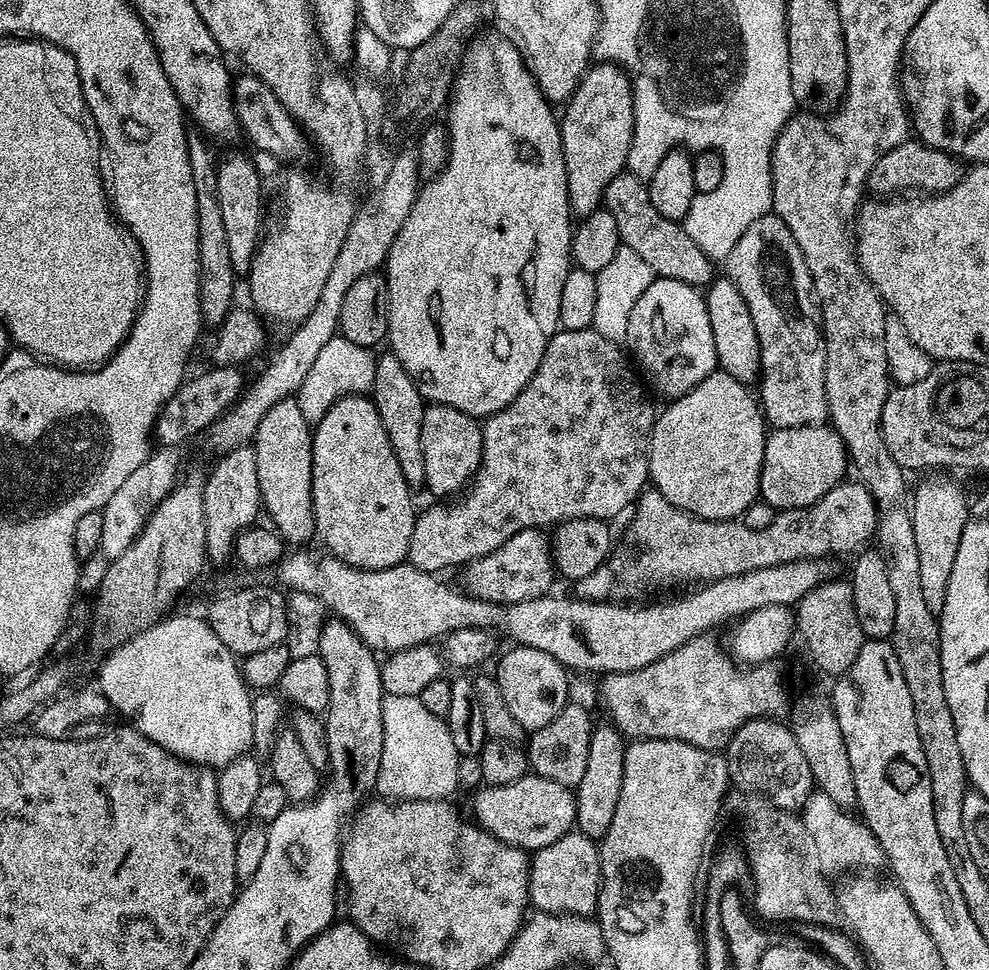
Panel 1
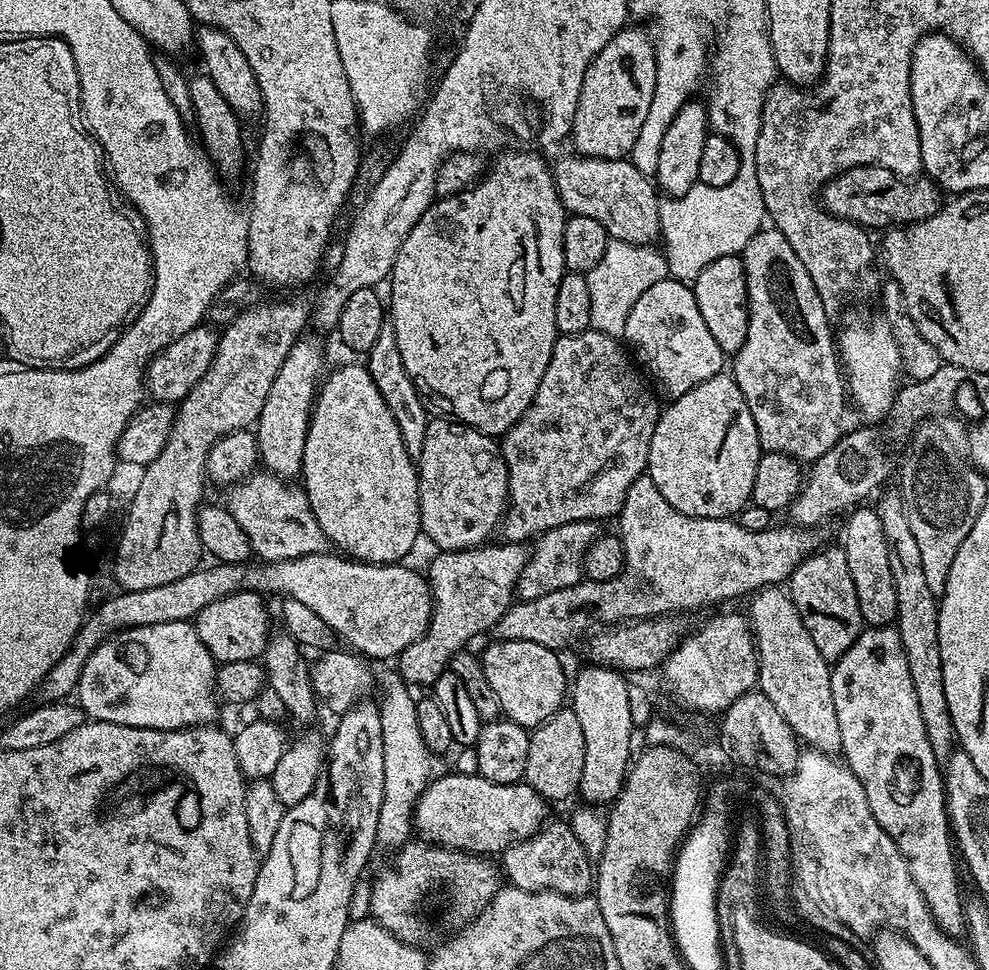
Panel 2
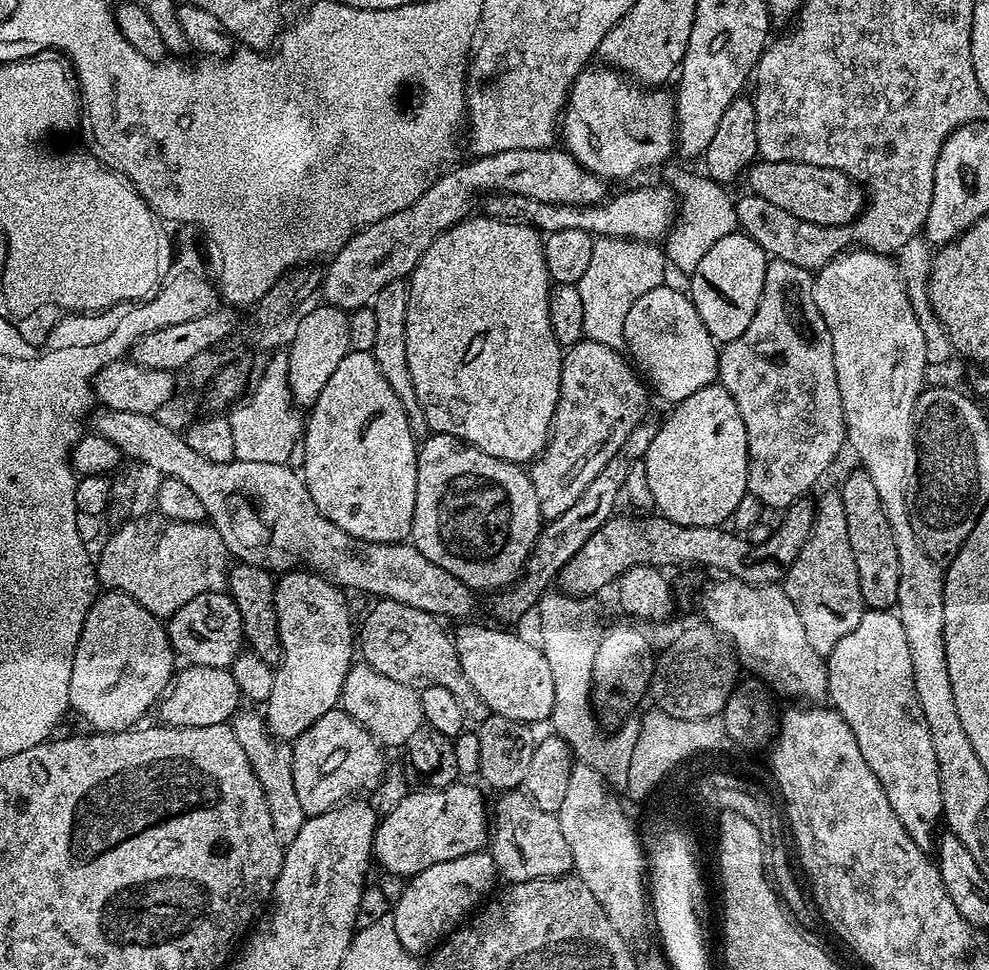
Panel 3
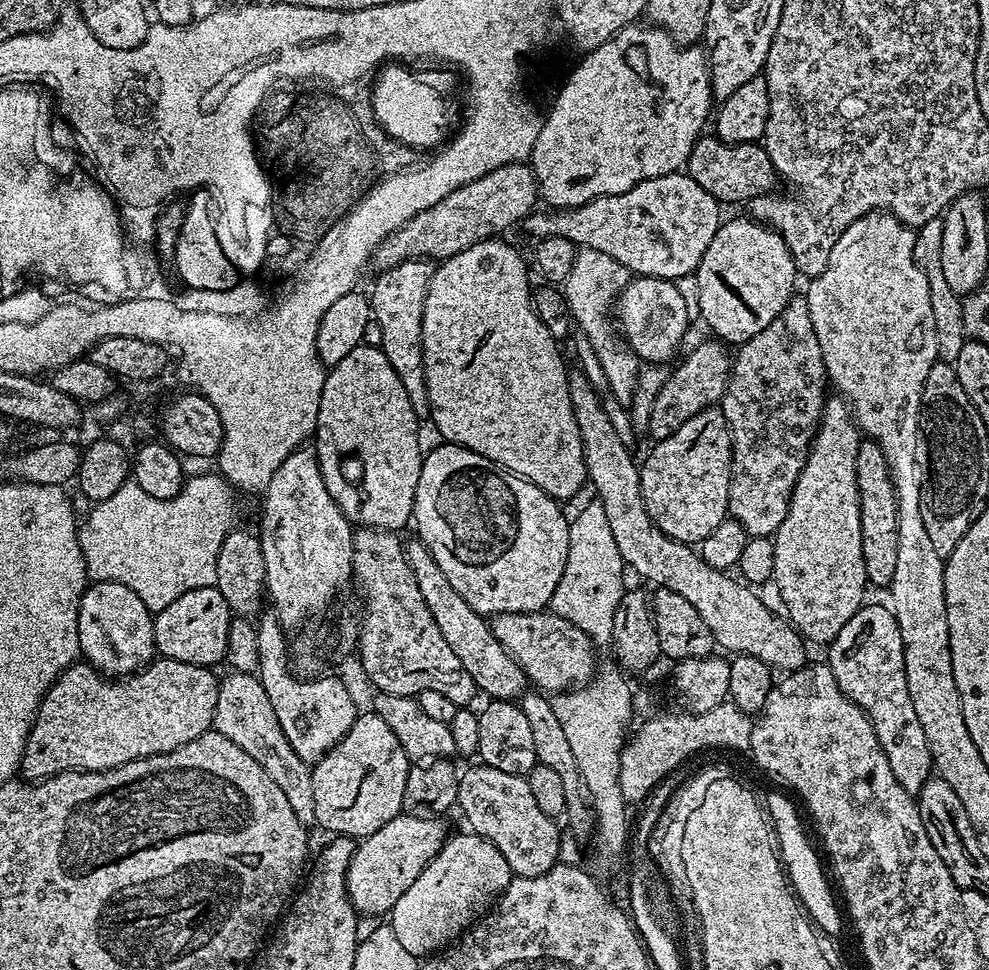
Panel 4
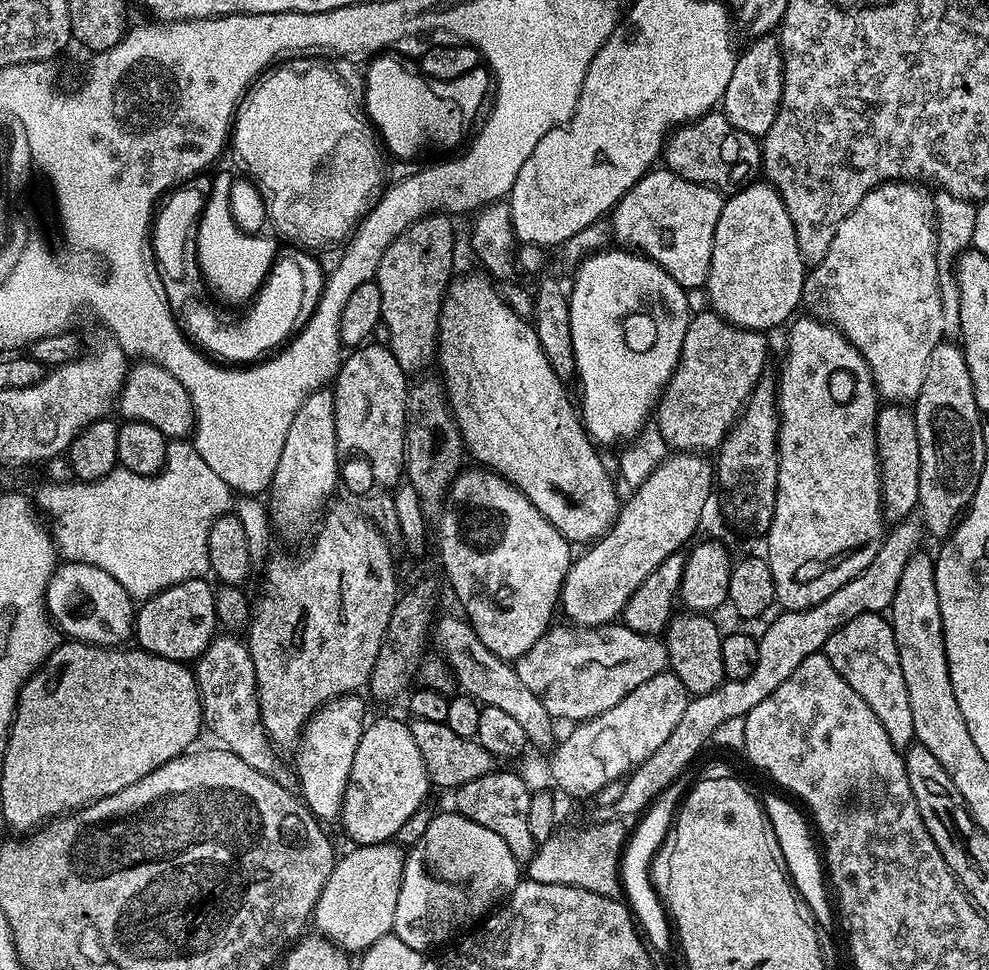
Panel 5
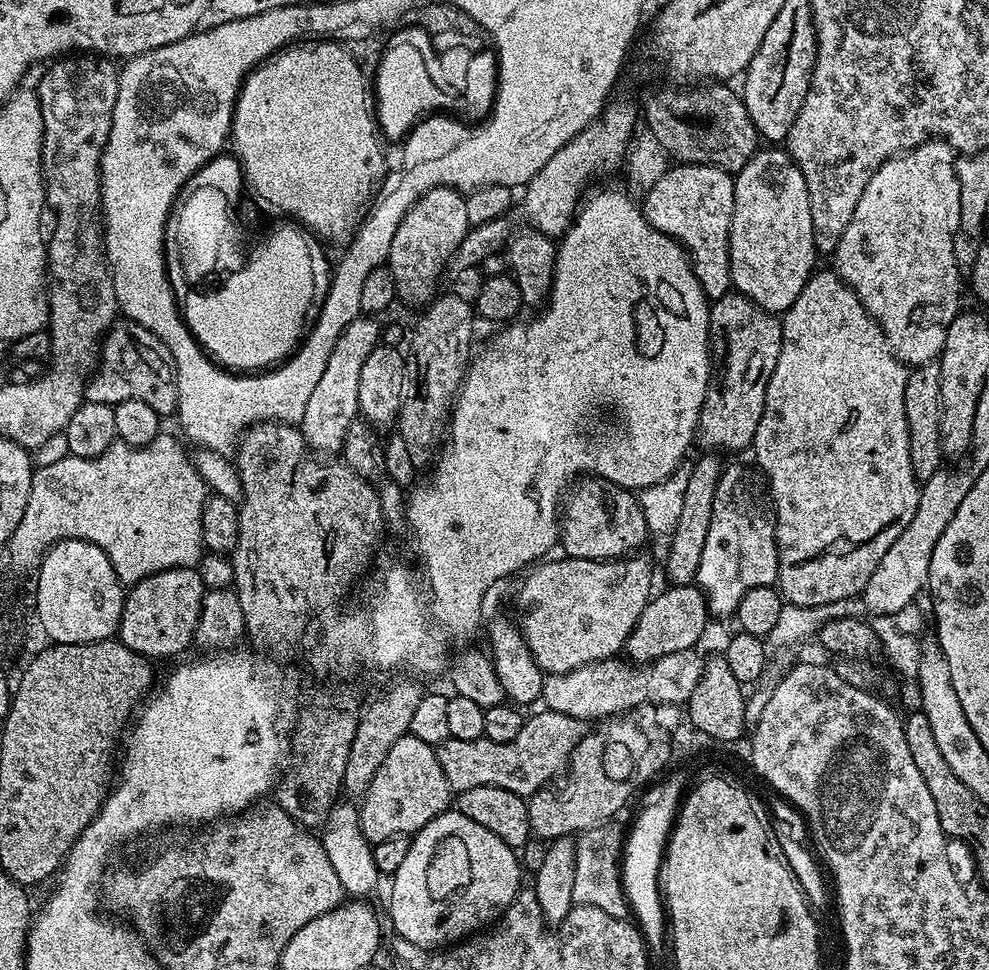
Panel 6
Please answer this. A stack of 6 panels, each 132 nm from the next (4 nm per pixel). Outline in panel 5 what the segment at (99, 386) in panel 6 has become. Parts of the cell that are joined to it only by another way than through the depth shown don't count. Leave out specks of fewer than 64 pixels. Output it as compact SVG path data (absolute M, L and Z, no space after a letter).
M136 362L129 367L124 385L120 388L118 412L119 408L124 420L150 422L150 426L154 426L154 430L162 430L166 438L187 437L196 423L192 399L190 394L186 394L186 386L182 386L182 382L178 382L170 370L151 362Z

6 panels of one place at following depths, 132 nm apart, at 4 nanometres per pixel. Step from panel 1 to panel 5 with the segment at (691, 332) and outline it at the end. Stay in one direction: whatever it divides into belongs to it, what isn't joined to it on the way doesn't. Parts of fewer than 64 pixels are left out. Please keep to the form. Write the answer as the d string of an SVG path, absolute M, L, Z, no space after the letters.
M612 246L607 250L597 250L584 257L579 264L575 265L576 277L570 284L570 295L568 298L568 310L570 312L570 338L572 339L572 349L574 350L574 362L576 363L576 376L580 380L580 392L584 397L578 400L578 411L584 421L584 429L588 431L589 437L597 445L616 444L620 439L624 442L631 441L641 433L641 429L649 423L654 409L659 401L661 392L664 391L665 384L672 377L672 371L676 369L676 363L680 361L680 351L682 350L682 338L686 338L686 326L690 319L688 312L689 293L662 266L658 266L649 256L631 250L625 250L620 246Z

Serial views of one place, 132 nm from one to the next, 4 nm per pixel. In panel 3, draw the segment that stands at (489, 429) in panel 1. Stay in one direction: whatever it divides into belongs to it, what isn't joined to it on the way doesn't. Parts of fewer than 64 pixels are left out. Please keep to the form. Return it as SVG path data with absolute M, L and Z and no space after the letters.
M587 338L573 344L563 353L560 393L552 415L552 427L542 451L531 461L527 469L534 486L534 494L538 498L541 517L545 521L549 522L565 514L566 510L582 497L583 491L606 466L606 462L622 450L626 438L630 438L637 426L645 423L648 392L644 389L643 382L636 377L635 370L620 355L617 349L602 346L602 342L594 342Z

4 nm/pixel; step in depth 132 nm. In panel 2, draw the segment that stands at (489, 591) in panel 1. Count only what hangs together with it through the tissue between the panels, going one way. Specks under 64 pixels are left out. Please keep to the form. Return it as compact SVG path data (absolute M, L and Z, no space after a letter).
M583 520L551 528L549 532L541 532L535 541L536 549L535 546L531 549L524 572L516 584L515 595L520 600L533 600L542 598L542 594L579 584L584 576L584 555L588 553L588 547L601 535L600 528L599 523Z

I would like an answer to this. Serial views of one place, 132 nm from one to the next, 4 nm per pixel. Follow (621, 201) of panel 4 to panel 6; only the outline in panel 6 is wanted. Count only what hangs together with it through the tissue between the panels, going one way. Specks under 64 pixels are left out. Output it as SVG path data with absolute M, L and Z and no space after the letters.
M681 164L669 167L665 175L655 182L654 186L642 197L642 211L648 225L662 234L675 240L684 249L688 263L709 301L717 300L729 295L732 288L732 275L730 274L730 258L728 257L728 235L730 222L734 210L735 179L721 168L709 164Z

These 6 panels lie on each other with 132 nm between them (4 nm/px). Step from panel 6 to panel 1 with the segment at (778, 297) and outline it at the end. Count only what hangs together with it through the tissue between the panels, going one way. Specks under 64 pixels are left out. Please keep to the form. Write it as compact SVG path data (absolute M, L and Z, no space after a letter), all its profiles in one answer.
M713 279L707 285L704 305L710 314L710 330L714 334L719 371L738 378L738 382L743 384L755 385L760 379L760 343L758 330L754 330L754 318L750 318L750 306L746 306L746 298L742 298L742 290L738 290L730 279Z

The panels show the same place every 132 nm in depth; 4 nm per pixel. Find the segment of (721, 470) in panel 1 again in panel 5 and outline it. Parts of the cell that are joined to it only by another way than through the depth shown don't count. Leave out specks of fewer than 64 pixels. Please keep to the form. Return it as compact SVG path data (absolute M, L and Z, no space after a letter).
M694 452L668 454L648 478L634 488L629 500L620 505L616 523L595 541L584 553L577 555L568 567L564 585L560 587L559 607L569 616L573 625L581 628L599 628L601 624L611 624L623 613L630 594L646 580L646 574L654 570L666 558L677 555L693 539L696 527L704 516L708 495L714 492L714 468L703 455Z

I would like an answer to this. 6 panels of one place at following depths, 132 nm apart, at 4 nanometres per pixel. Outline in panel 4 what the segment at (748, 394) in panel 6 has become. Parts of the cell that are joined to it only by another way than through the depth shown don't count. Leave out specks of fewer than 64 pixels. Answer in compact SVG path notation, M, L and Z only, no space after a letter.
M715 338L707 339L685 354L684 361L671 369L665 384L658 391L646 427L646 432L652 435L653 441L666 439L670 434L674 434L674 430L678 430L678 426L682 426L682 422L690 422L694 414L723 401L728 390L728 376L732 372L733 357L721 341Z

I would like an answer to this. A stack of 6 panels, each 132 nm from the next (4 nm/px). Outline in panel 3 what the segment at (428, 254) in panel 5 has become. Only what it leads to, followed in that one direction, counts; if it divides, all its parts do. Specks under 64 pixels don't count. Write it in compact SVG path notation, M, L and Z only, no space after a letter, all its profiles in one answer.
M395 280L386 286L376 296L374 307L378 318L378 330L374 334L372 357L378 362L378 370L382 370L382 378L390 382L390 390L398 394L398 402L408 415L412 437L417 442L423 441L429 435L430 429L422 406L418 402L418 394L414 394L414 381L410 378L410 362L406 358L406 306L408 305L408 285L404 280Z

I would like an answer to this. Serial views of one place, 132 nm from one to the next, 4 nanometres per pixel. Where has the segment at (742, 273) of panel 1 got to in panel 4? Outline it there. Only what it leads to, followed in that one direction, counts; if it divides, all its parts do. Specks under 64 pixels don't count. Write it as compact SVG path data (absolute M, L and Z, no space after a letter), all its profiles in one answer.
M793 295L792 301L785 306L782 314L778 318L774 318L774 322L770 322L770 326L766 326L766 330L762 330L762 334L754 334L754 338L750 338L735 349L732 372L728 376L728 390L722 401L722 411L728 428L732 432L732 477L730 478L730 494L728 495L728 516L737 520L748 531L749 537L771 537L778 530L778 526L782 526L782 518L786 518L786 510L792 501L792 491L798 482L798 474L802 474L808 450L812 447L812 440L820 427L820 415L824 412L826 399L824 387L829 387L829 384L828 371L822 358L822 346L818 346L818 334L814 334L814 326L810 322L808 301L803 295Z

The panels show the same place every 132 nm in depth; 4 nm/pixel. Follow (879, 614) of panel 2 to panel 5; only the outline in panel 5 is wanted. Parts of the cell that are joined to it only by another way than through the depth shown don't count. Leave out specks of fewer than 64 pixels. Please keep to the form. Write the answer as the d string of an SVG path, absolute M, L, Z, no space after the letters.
M888 402L877 411L876 453L880 459L880 501L884 504L884 519L888 522L907 520L917 511L920 503L920 451L916 417L911 407L900 402Z

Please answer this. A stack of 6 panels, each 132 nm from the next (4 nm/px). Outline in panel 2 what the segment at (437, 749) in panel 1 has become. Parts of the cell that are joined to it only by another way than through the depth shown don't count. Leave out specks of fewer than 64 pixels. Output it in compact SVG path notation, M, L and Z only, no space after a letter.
M380 662L375 665L374 676L379 683L380 680L384 683L384 698L378 706L384 739L384 801L380 811L380 827L384 830L392 828L397 845L403 846L409 843L411 836L408 835L413 835L414 832L416 799L428 789L434 779L434 754L426 746L422 730L418 730L416 700L408 693L409 685L402 681L397 669Z

